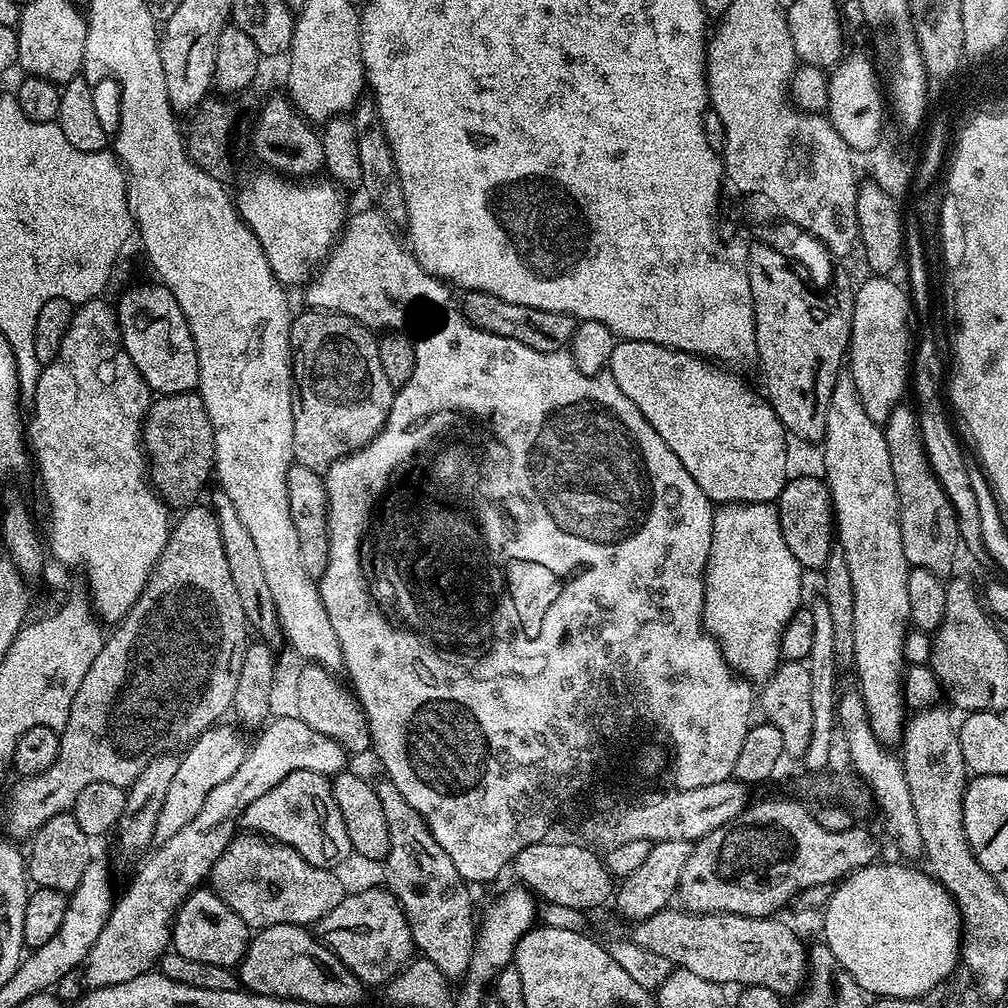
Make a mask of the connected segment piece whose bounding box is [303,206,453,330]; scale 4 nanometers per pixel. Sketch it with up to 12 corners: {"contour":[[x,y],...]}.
{"contour":[[375,207],[347,217],[309,309],[404,330],[453,289]]}

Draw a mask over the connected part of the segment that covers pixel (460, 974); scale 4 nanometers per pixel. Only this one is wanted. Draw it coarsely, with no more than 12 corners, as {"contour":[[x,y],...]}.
{"contour":[[392,780],[383,883],[415,951],[463,981],[476,949],[469,885]]}

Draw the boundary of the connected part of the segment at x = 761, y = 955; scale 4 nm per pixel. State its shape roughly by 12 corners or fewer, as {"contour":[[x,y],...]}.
{"contour":[[685,912],[635,921],[632,942],[710,983],[806,980],[780,918]]}

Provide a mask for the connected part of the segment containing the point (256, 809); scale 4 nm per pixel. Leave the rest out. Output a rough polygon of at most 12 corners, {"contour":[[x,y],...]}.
{"contour":[[286,774],[246,806],[249,833],[336,870],[353,855],[332,781]]}

